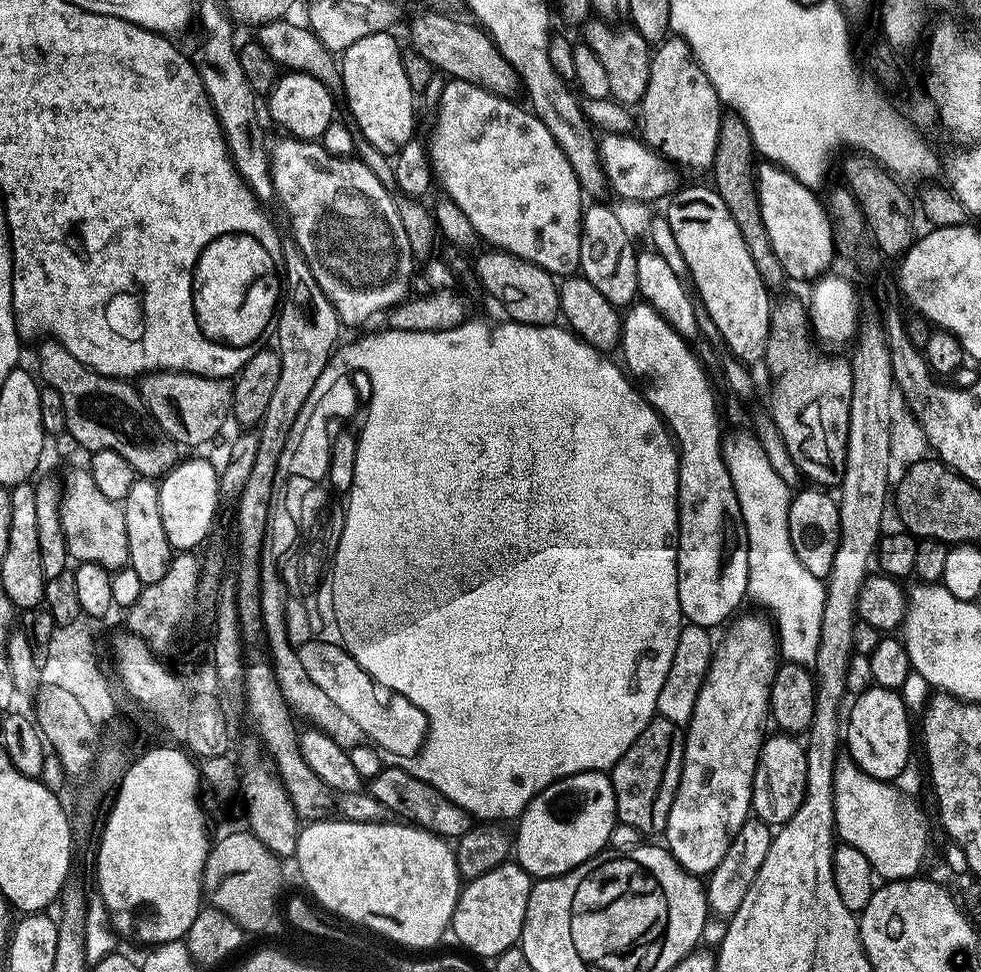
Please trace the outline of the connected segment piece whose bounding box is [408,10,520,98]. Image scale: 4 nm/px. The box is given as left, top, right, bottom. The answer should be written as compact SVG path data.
M432 10L432 12L418 13L413 18L408 32L412 35L413 46L416 47L415 55L426 58L426 62L430 62L435 71L444 72L448 78L453 80L465 80L471 84L476 84L479 88L485 88L487 92L493 92L496 96L512 98L517 95L515 92L516 88L518 92L520 75L514 70L514 66L510 66L510 62L506 62L506 58L502 58L502 54L494 46L492 39L479 24L469 22L464 18L456 19L439 10Z

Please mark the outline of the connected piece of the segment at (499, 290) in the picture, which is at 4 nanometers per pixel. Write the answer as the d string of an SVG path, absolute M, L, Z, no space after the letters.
M484 250L476 260L480 284L508 311L507 319L518 324L550 324L560 316L557 277L509 252Z

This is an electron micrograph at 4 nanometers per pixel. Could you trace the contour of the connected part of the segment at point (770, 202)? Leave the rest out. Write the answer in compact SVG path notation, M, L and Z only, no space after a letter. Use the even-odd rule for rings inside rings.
M760 162L754 168L755 191L762 223L769 235L770 246L781 263L785 277L792 280L815 281L825 275L836 256L832 227L825 205L813 189L802 186L785 168Z

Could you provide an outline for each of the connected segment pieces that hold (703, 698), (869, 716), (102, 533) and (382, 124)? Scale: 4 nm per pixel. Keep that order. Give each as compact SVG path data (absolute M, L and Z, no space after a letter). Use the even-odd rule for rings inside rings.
M742 616L731 625L733 628L725 634L721 644L719 641L715 645L711 654L704 685L698 692L692 718L684 732L682 774L674 802L670 806L668 824L662 833L663 839L668 839L666 847L676 861L687 872L701 878L707 877L708 873L716 869L718 862L722 862L726 850L730 850L730 842L734 842L734 834L738 834L738 830L742 830L750 818L752 783L756 777L760 748L766 739L764 720L766 724L770 716L768 699L778 667L778 641L773 625L767 619L764 621L756 616Z
M870 687L859 693L852 704L852 709L846 712L846 752L852 761L866 774L879 780L895 781L895 776L904 772L908 764L908 755L912 752L912 724L908 721L908 708L900 697L899 691L890 688Z
M87 467L72 468L62 479L60 490L60 525L66 538L68 555L73 561L85 564L94 562L98 566L115 570L128 563L126 542L126 518L123 507L117 501L106 498Z
M391 31L366 34L366 38L358 38L338 60L344 87L342 99L348 103L355 131L363 134L374 150L389 158L414 139L412 131L418 119L418 100L406 78L406 60L400 57L400 44L392 35Z

